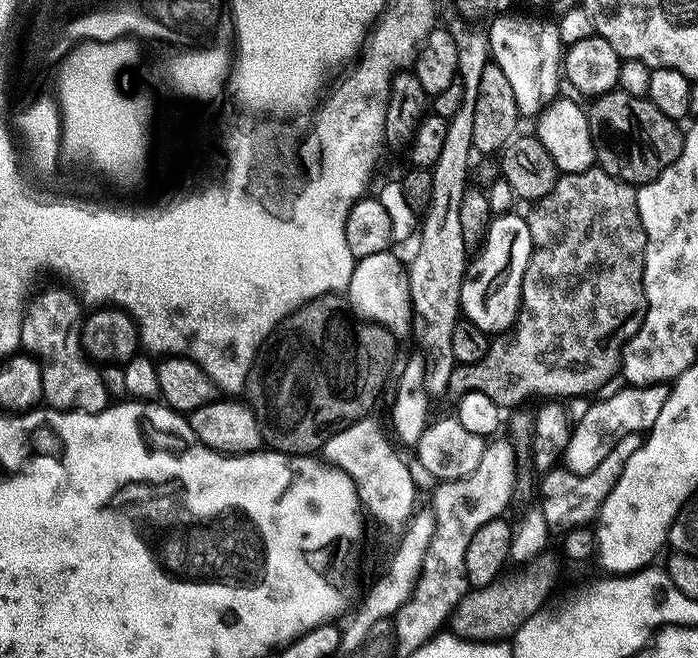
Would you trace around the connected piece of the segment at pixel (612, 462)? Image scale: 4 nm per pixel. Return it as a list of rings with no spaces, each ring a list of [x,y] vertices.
[[[641,433],[625,434],[614,450],[610,450],[610,454],[606,454],[606,458],[602,458],[602,462],[598,462],[598,466],[586,474],[580,476],[564,466],[556,466],[551,472],[545,473],[538,484],[538,507],[544,511],[549,526],[584,526],[595,521],[602,502],[606,502],[610,490],[614,490],[614,482],[618,482],[626,462],[630,462],[634,450],[643,444],[644,436]]]

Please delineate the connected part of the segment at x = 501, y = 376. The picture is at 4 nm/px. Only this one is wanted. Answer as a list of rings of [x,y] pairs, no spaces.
[[[593,166],[585,172],[570,172],[559,177],[556,185],[541,200],[531,205],[532,213],[527,213],[526,219],[532,235],[532,257],[526,266],[526,274],[522,278],[520,291],[520,313],[507,332],[501,332],[489,343],[486,358],[477,364],[456,364],[449,371],[446,387],[453,392],[453,397],[465,396],[467,392],[481,392],[486,394],[501,410],[512,410],[528,402],[531,396],[550,396],[546,398],[560,398],[556,396],[584,396],[587,392],[596,392],[612,375],[617,375],[620,364],[620,354],[624,345],[638,330],[644,321],[648,309],[646,294],[644,293],[644,251],[646,250],[646,230],[642,226],[642,218],[638,214],[636,188]]]

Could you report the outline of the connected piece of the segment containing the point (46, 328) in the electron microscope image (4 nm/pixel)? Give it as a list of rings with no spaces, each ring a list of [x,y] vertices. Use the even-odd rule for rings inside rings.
[[[44,288],[32,301],[27,301],[26,307],[23,309],[20,317],[20,342],[25,353],[31,354],[40,361],[40,369],[42,370],[42,390],[44,391],[43,403],[49,408],[58,408],[61,410],[71,410],[74,412],[101,412],[103,408],[109,407],[110,397],[106,386],[102,382],[102,374],[100,368],[90,359],[88,353],[84,349],[84,345],[80,340],[80,331],[84,328],[85,309],[82,307],[82,301],[75,291],[67,292],[64,288]]]

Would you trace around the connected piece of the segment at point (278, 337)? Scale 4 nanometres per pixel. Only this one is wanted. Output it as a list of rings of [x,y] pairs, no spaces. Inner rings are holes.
[[[340,294],[314,298],[284,317],[248,372],[250,392],[252,388],[250,407],[260,420],[270,444],[272,440],[271,447],[291,457],[316,454],[332,435],[367,417],[392,372],[392,363],[396,360],[395,338],[387,328],[357,315],[349,301]]]

